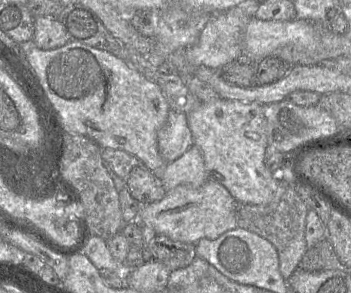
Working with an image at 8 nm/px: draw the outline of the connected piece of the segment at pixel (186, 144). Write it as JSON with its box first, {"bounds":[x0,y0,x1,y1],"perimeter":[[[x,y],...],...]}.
{"bounds":[158,110,194,163],"perimeter":[[[170,110],[165,125],[159,130],[158,149],[163,159],[170,163],[194,145],[187,123],[187,114]]]}

